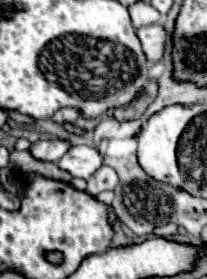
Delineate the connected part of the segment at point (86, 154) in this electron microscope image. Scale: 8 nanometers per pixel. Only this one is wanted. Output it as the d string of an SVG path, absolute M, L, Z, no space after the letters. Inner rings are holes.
M74 146L58 160L58 166L62 170L68 170L72 176L84 178L84 180L88 180L102 164L104 164L104 158L100 150L92 146Z

